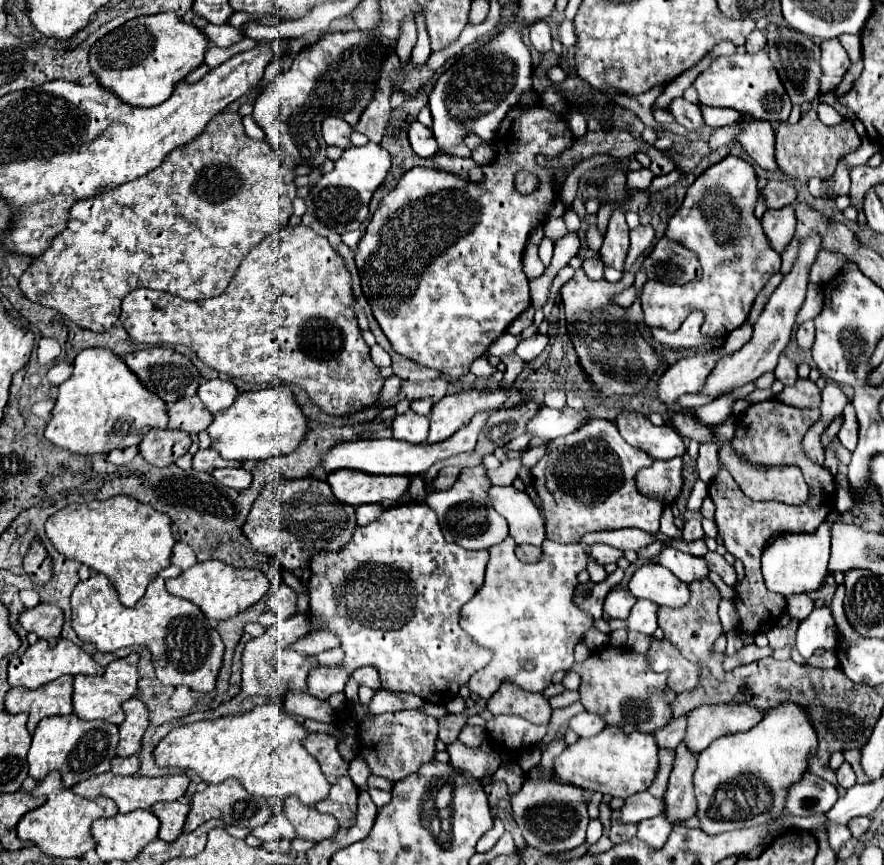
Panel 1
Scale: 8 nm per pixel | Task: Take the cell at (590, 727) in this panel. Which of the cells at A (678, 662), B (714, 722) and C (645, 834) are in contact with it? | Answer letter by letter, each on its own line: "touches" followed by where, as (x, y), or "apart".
A: apart
B: apart
C: apart

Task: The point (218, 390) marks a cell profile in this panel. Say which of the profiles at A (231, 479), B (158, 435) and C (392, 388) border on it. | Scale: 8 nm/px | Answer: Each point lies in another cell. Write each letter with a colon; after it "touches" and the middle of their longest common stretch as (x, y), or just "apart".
A: apart
B: apart
C: apart

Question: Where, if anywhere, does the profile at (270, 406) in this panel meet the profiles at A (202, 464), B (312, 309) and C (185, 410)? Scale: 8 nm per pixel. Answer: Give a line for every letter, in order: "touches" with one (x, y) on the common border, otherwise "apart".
A: touches (223, 457)
B: touches (280, 382)
C: touches (210, 422)

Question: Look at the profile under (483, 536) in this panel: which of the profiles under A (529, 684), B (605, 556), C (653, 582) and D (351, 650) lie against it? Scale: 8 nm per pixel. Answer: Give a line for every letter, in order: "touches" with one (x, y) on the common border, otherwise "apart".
A: touches (498, 542)
B: apart
C: apart
D: touches (443, 533)

